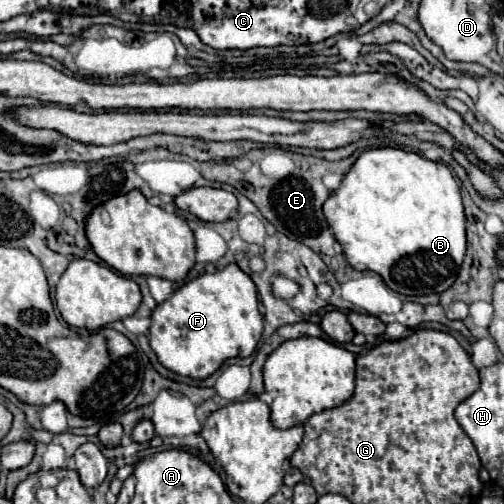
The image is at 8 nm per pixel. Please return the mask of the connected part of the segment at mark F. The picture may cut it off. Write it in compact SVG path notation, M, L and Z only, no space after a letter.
M228 265L222 271L216 271L212 275L200 275L198 279L186 283L184 287L180 287L178 291L174 291L174 295L160 303L154 311L152 311L152 325L150 325L150 347L156 353L158 361L182 375L182 377L190 377L190 379L206 379L210 377L226 359L234 359L234 357L248 357L252 355L252 351L256 349L260 335L262 335L262 315L258 311L258 291L256 285L252 283L252 279L238 267L238 265Z

